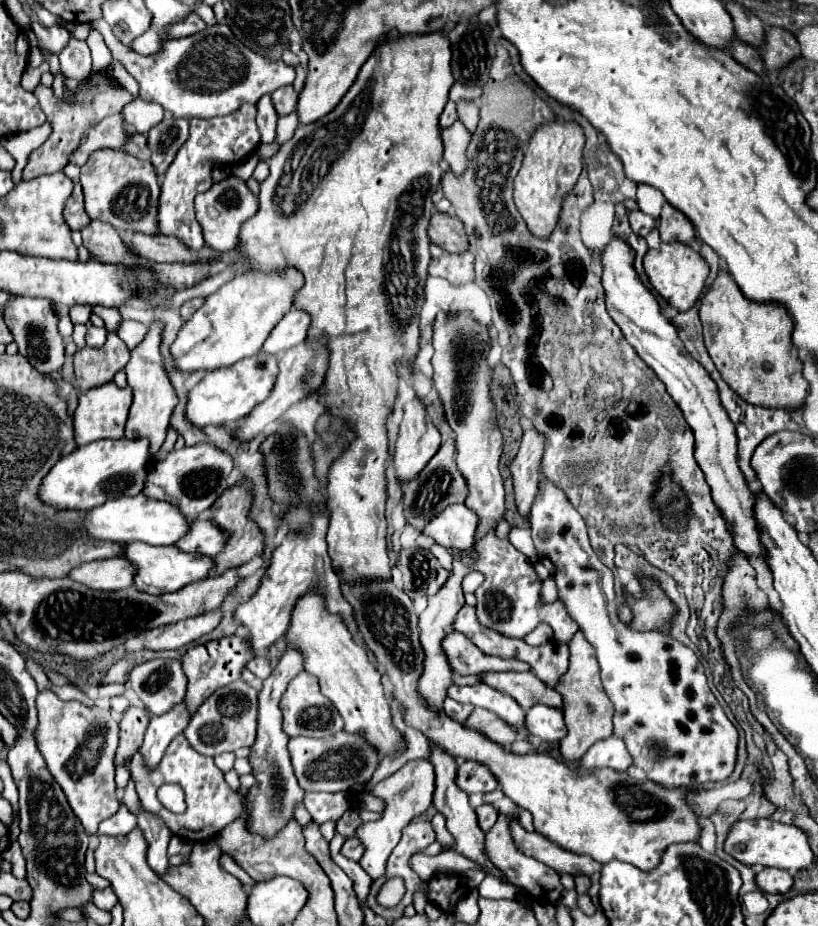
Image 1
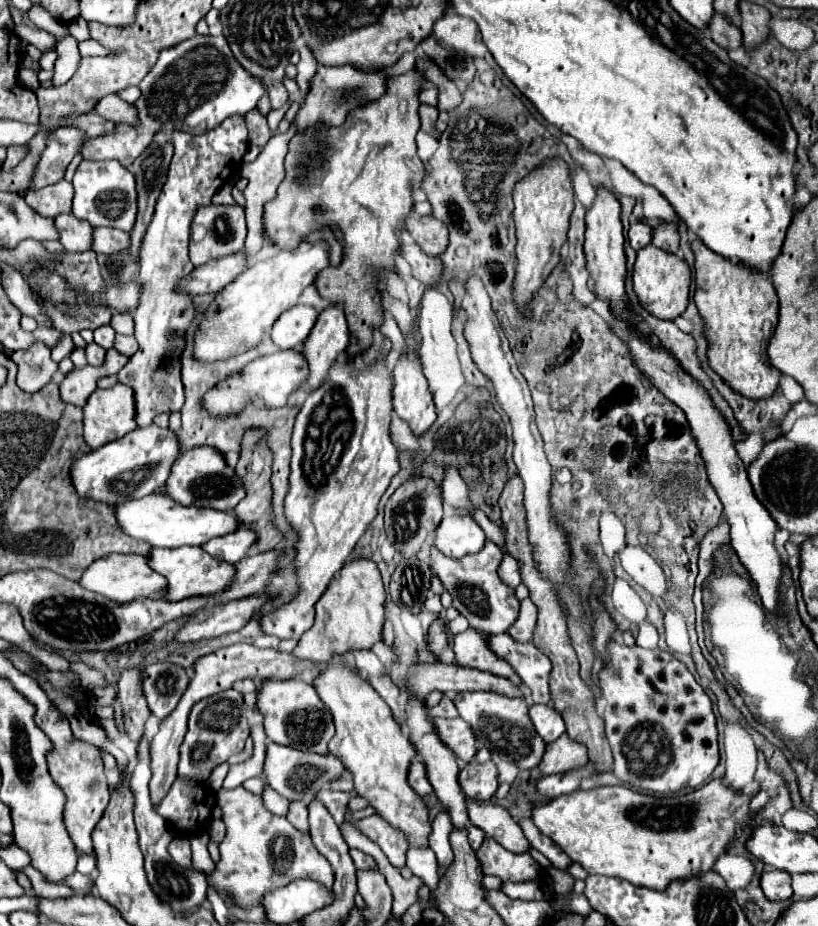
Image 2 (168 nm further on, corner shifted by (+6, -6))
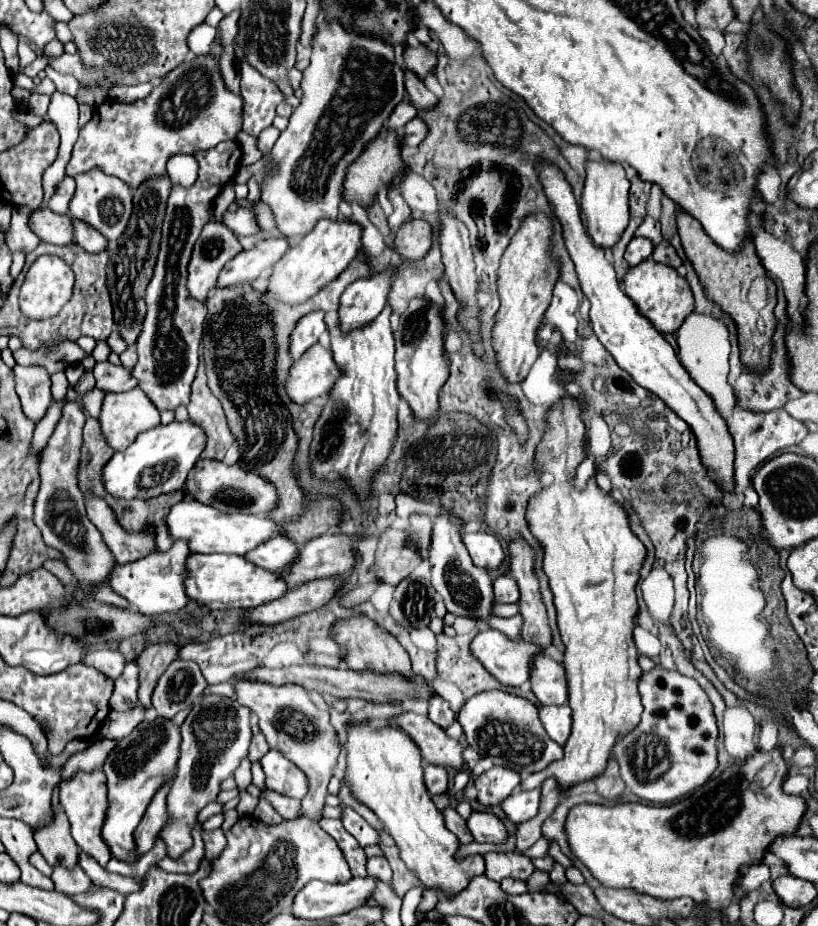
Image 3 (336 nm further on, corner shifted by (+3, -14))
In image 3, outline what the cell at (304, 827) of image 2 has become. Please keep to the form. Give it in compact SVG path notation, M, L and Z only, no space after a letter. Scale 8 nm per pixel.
M263 788L259 798L265 798L285 820L293 820L293 818L297 818L299 812L301 812L301 802L299 802L299 800L281 796L281 794L277 794L277 792L269 790L269 788Z

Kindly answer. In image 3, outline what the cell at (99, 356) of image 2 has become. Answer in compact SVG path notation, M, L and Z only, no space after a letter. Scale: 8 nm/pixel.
M99 362L93 370L97 388L103 392L127 392L139 386L139 380L131 376L131 370L123 366L113 366L111 362Z

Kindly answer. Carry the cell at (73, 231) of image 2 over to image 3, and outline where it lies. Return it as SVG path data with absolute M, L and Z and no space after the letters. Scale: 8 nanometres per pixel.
M37 208L29 214L29 228L49 244L65 246L73 240L73 224L69 214L55 214L49 208Z

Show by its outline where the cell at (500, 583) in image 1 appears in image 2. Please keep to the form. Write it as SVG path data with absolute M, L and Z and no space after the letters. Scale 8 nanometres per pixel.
M492 540L486 542L486 548L482 548L482 552L476 552L476 554L458 558L458 560L448 558L440 550L432 548L434 574L442 580L444 588L452 594L454 608L468 618L472 628L486 632L486 634L508 632L510 624L514 624L514 620L518 620L520 600L516 598L514 588L504 584L504 580L498 574L498 566L500 566L502 558L504 558L502 550Z

